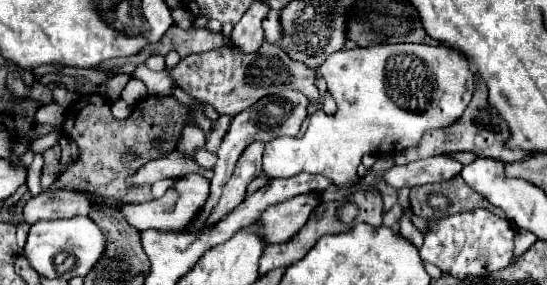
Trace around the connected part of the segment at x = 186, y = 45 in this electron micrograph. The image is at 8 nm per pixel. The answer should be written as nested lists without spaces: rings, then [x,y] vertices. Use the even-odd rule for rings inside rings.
[[[172,26],[164,38],[160,38],[160,42],[154,42],[152,46],[144,46],[144,50],[140,50],[140,54],[136,54],[134,62],[144,62],[150,54],[162,54],[166,56],[170,50],[176,50],[182,58],[190,56],[190,54],[198,54],[198,52],[208,52],[220,46],[230,46],[230,40],[226,40],[222,34],[214,34],[206,28],[198,28],[198,30],[182,30],[178,26]]]

